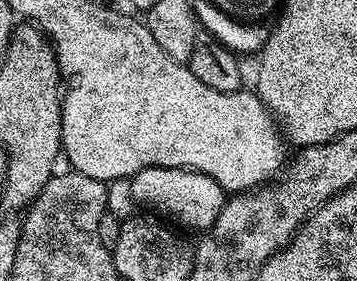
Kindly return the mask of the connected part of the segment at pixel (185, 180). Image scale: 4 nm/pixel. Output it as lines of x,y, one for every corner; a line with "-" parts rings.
147,167
131,176
131,180
132,192
141,208
149,207
144,209
160,217
169,215
173,224
181,223
195,233
203,233
210,225
214,225
226,202
226,192
218,185
218,181
214,181
214,177
192,171
189,167

